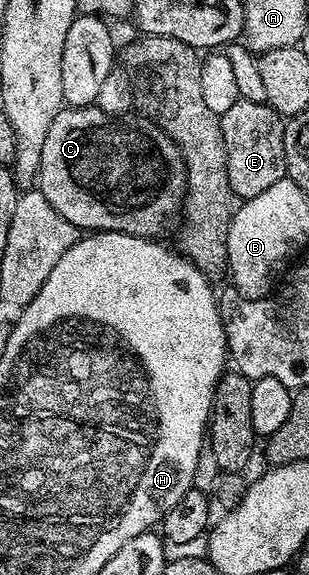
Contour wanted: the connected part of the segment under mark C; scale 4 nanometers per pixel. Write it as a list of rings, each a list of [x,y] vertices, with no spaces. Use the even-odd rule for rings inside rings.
[[[97,105],[90,107],[64,106],[63,110],[53,117],[53,125],[49,125],[49,134],[45,137],[45,149],[41,149],[41,165],[37,176],[37,189],[57,209],[60,219],[69,221],[74,227],[83,233],[94,233],[97,231],[116,231],[126,235],[136,235],[142,239],[159,237],[159,234],[167,227],[167,215],[180,210],[183,196],[187,194],[187,162],[183,159],[181,149],[166,133],[156,125],[152,119],[144,117],[139,113],[131,113],[126,117],[110,115],[101,110]]]

